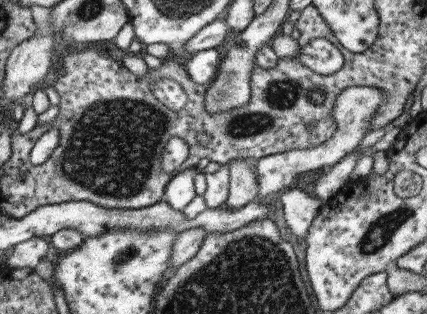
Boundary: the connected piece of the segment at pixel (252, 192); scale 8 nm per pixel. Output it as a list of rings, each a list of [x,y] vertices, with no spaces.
[[[234,159],[229,165],[229,192],[223,208],[239,209],[257,199],[258,177],[255,159]]]

